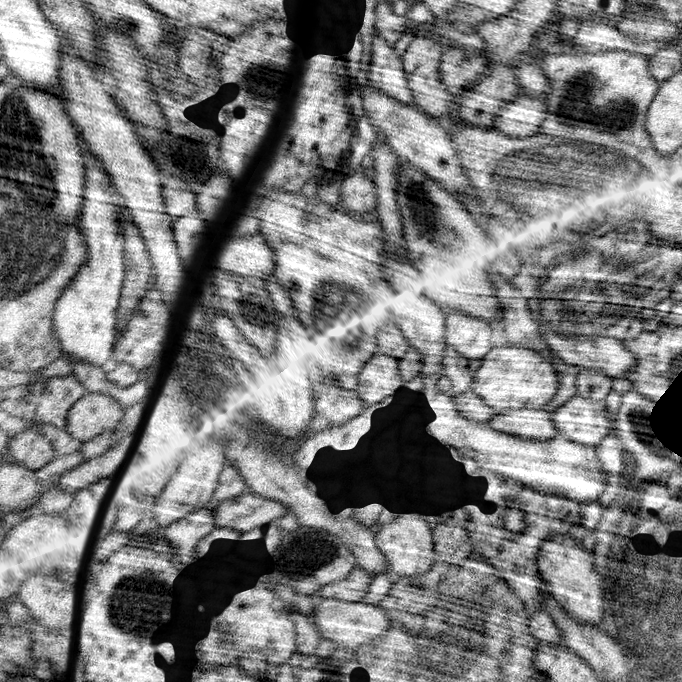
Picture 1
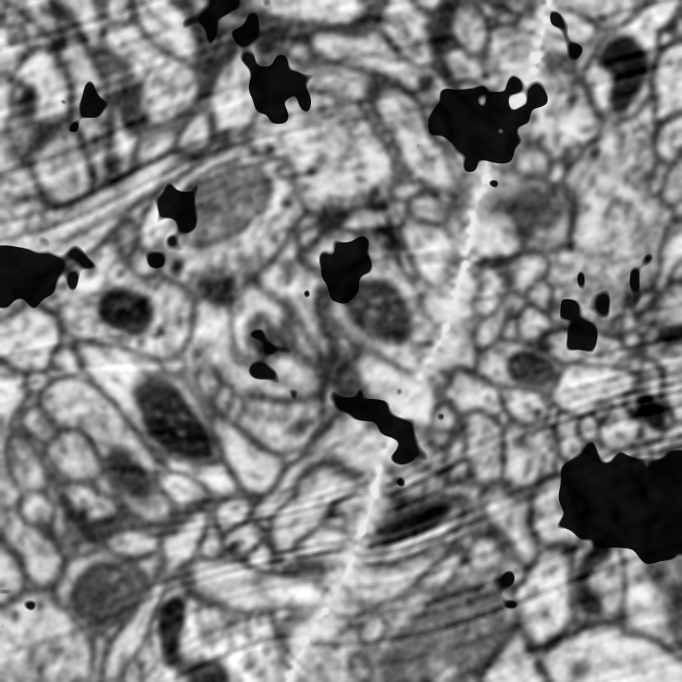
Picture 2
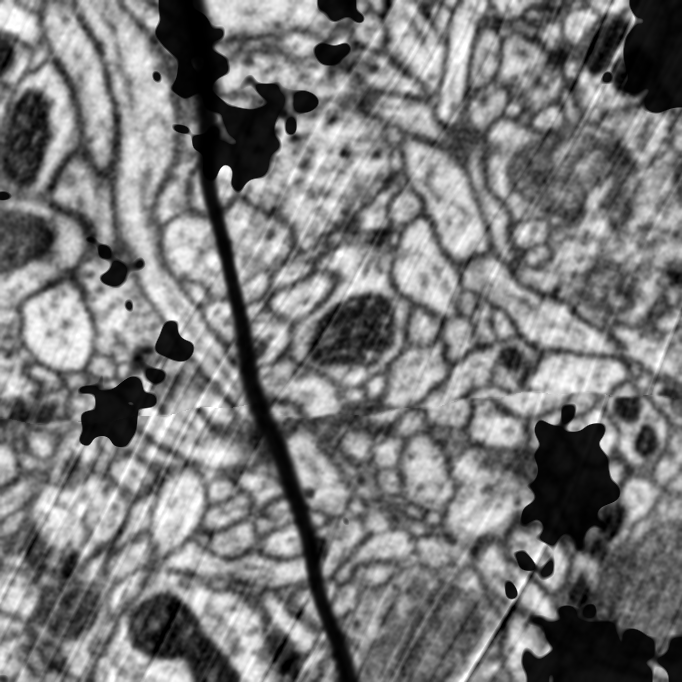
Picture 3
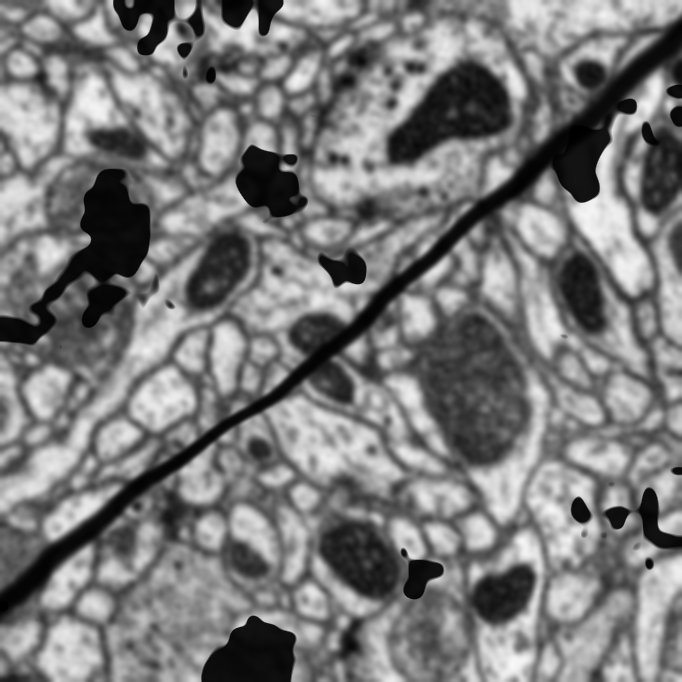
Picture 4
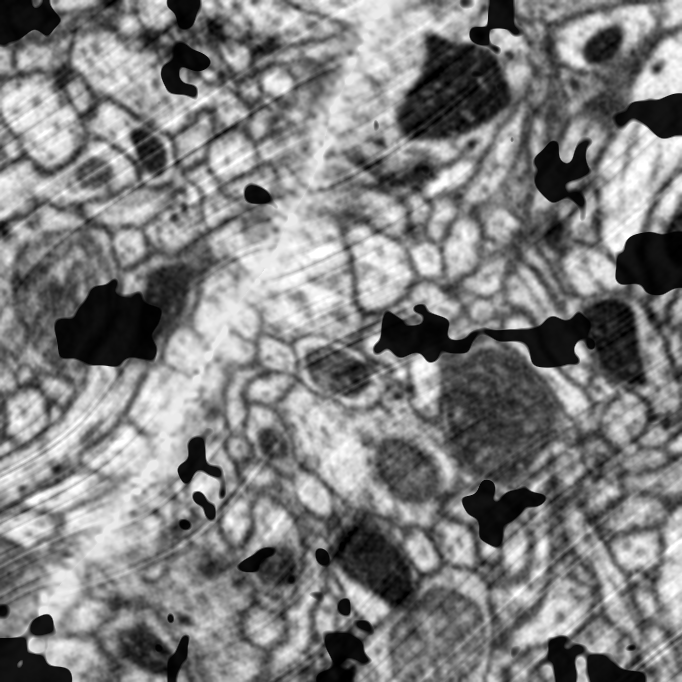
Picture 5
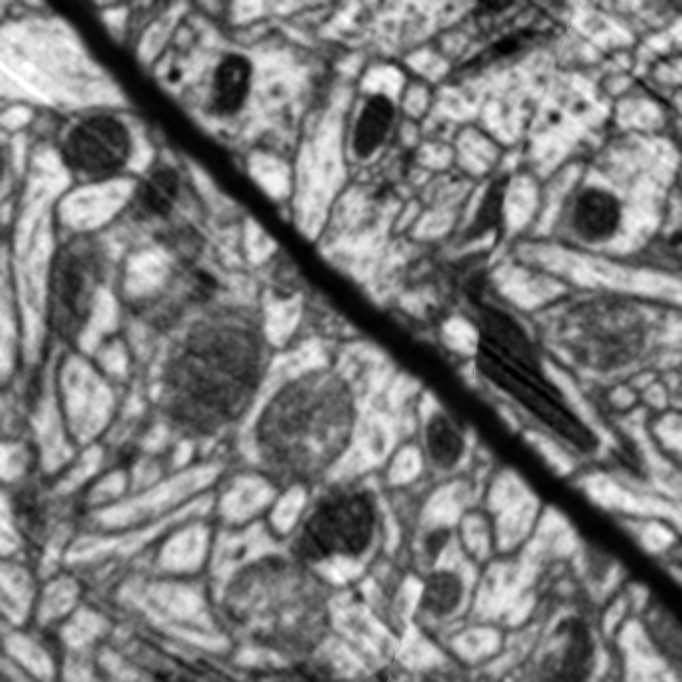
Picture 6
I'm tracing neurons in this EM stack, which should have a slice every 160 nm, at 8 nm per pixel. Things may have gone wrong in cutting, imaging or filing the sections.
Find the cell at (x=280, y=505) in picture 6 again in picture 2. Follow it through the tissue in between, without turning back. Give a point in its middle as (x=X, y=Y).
(x=324, y=540)

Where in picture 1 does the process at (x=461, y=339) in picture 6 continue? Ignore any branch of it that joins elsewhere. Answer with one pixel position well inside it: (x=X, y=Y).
(x=471, y=338)

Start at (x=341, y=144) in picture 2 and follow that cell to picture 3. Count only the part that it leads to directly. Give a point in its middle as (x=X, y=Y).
(x=316, y=163)

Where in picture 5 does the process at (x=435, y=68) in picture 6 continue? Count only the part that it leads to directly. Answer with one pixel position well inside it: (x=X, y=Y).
(x=238, y=56)

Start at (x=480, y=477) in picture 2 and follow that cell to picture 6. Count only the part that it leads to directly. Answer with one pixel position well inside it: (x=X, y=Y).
(x=511, y=496)

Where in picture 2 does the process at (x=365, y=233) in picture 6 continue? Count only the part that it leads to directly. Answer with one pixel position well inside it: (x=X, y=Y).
(x=380, y=311)

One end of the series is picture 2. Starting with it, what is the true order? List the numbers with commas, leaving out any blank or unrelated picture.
2, 3, 1, 4, 5, 6

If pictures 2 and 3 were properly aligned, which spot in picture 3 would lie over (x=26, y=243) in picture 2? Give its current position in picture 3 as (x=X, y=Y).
(x=32, y=237)

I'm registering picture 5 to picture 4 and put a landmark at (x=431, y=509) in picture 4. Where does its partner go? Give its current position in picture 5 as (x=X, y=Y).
(x=439, y=514)

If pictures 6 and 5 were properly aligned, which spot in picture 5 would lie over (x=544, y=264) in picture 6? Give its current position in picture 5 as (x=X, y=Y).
(x=110, y=218)

